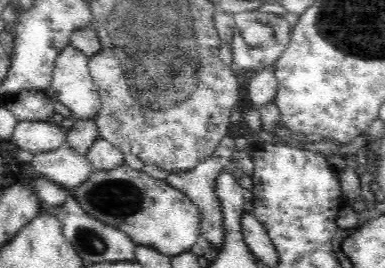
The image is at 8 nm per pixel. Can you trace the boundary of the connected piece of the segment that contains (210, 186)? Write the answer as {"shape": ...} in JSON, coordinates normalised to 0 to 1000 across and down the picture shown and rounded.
{"shape":[[[595,489],[571,530],[556,571],[543,578],[522,608],[512,608],[512,623],[501,623],[496,638],[449,638],[429,660],[434,690],[473,713],[488,739],[514,772],[522,806],[519,869],[545,907],[543,929],[564,937],[579,922],[584,899],[584,843],[579,843],[579,791],[574,791],[574,761],[561,724],[564,657],[579,642],[590,616],[610,616],[626,631],[626,646],[642,660],[655,660],[660,638],[662,597],[657,567],[662,556],[626,560],[610,556],[608,500]]]}

